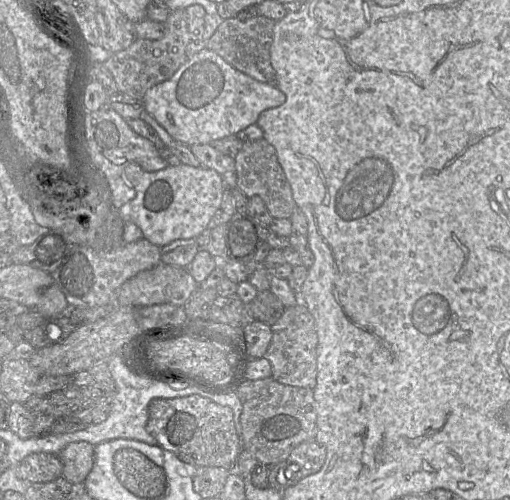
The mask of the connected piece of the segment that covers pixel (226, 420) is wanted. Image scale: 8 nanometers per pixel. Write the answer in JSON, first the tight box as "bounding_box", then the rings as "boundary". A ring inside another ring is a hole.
{"bounding_box":[146,394,241,471],"boundary":[[[195,394],[173,399],[153,399],[148,407],[146,430],[161,447],[185,463],[195,467],[236,471],[241,441],[236,432],[233,411],[227,406]]]}

